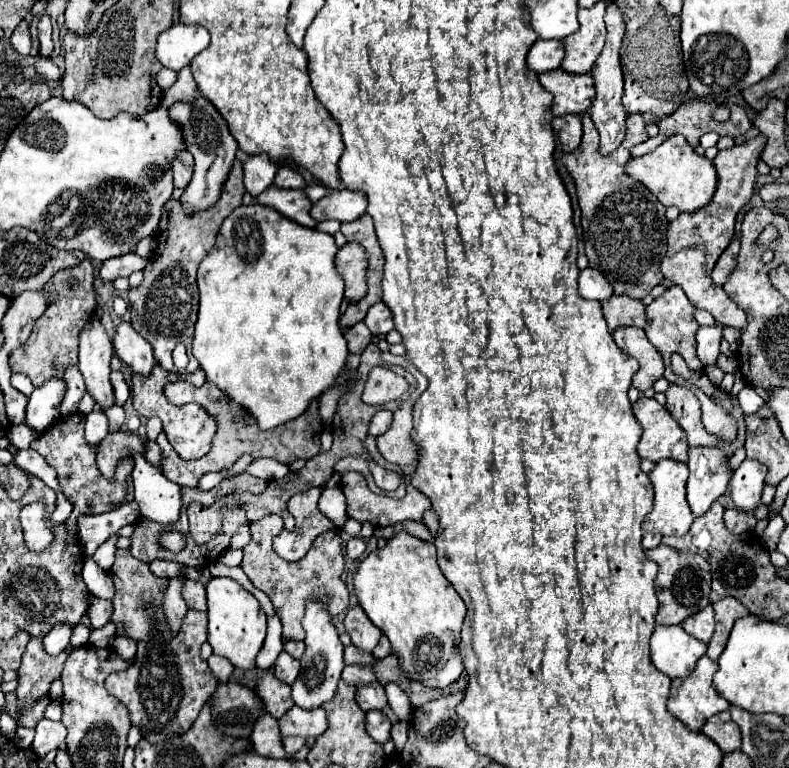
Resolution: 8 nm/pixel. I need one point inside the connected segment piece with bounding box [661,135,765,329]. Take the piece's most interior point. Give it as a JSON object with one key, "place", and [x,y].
{"place":[696,240]}

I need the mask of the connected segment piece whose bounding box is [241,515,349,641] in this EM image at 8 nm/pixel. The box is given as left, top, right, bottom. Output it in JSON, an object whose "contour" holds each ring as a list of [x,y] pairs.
{"contour":[[[267,515],[261,521],[251,525],[251,541],[243,547],[243,561],[241,567],[247,573],[247,577],[251,579],[251,583],[263,591],[271,603],[275,613],[279,615],[281,623],[283,623],[283,641],[303,641],[305,631],[301,627],[301,619],[305,613],[305,601],[311,599],[323,599],[327,601],[327,609],[331,613],[331,617],[343,613],[349,607],[349,591],[345,587],[345,583],[341,581],[341,573],[343,573],[343,553],[341,553],[341,533],[337,529],[331,529],[327,533],[323,533],[321,537],[317,537],[317,541],[313,541],[309,553],[299,559],[297,563],[287,563],[285,559],[281,559],[273,547],[271,541],[284,529],[283,520],[277,515]]]}

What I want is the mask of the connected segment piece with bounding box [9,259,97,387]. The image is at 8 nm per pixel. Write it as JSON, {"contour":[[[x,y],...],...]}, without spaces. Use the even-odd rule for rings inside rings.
{"contour":[[[89,259],[81,261],[75,267],[57,271],[44,286],[45,292],[51,294],[51,301],[45,313],[35,321],[31,337],[9,355],[11,371],[27,375],[35,387],[43,385],[43,381],[47,381],[49,377],[63,377],[65,369],[77,363],[79,333],[85,327],[85,323],[93,317],[93,309],[97,307],[93,271],[95,269]]]}

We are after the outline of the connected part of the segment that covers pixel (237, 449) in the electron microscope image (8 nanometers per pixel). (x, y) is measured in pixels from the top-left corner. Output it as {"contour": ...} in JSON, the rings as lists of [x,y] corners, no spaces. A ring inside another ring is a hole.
{"contour":[[[181,381],[181,383],[171,383],[167,385],[165,389],[165,395],[171,403],[199,403],[201,407],[205,407],[209,413],[213,413],[217,417],[217,423],[219,423],[219,429],[217,429],[217,435],[213,439],[213,447],[207,455],[203,455],[201,459],[195,459],[195,461],[185,461],[181,459],[175,449],[167,443],[167,437],[165,433],[161,433],[157,437],[157,443],[161,447],[161,471],[163,475],[177,483],[177,485],[187,485],[187,487],[197,487],[199,485],[199,479],[209,473],[209,471],[221,471],[221,469],[227,469],[231,467],[241,455],[251,455],[253,459],[257,457],[271,457],[271,459],[277,459],[279,463],[285,463],[289,465],[291,461],[295,459],[311,459],[315,457],[319,451],[321,451],[321,431],[323,431],[323,423],[321,423],[321,415],[319,415],[319,399],[313,399],[313,403],[307,407],[307,411],[303,415],[299,415],[297,419],[277,427],[277,429],[271,429],[271,431],[261,431],[257,421],[253,419],[253,415],[243,409],[241,405],[233,403],[225,393],[221,393],[221,389],[217,389],[215,385],[211,383],[205,383],[203,387],[193,387],[189,385],[187,381]]]}

